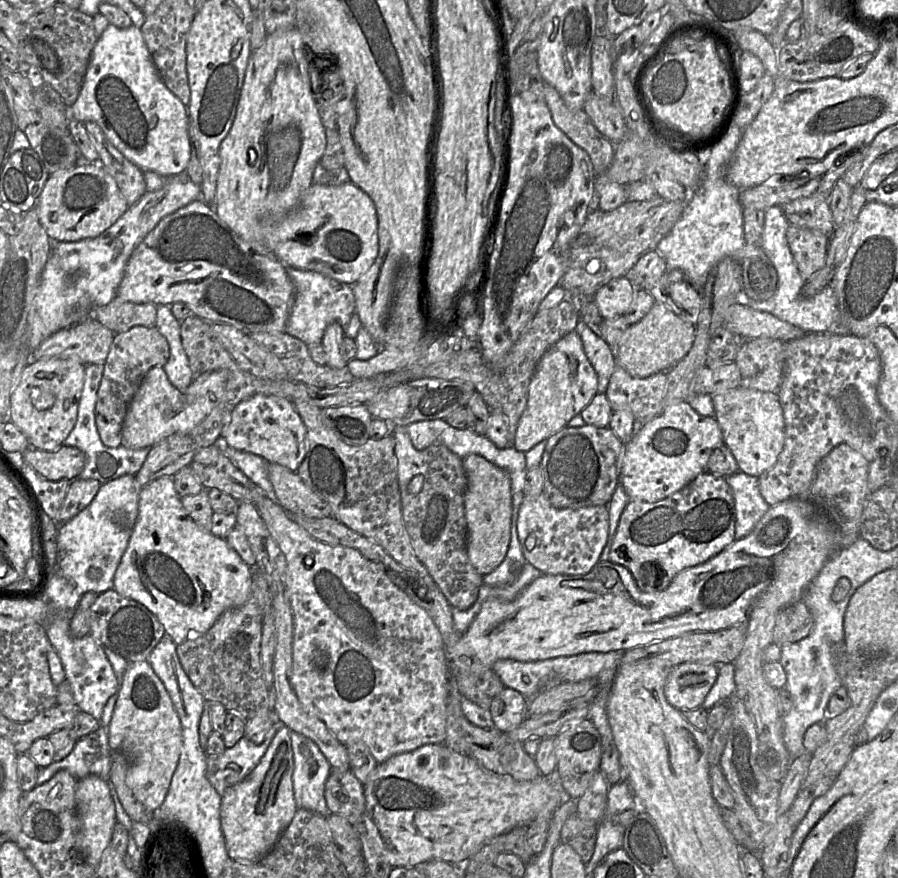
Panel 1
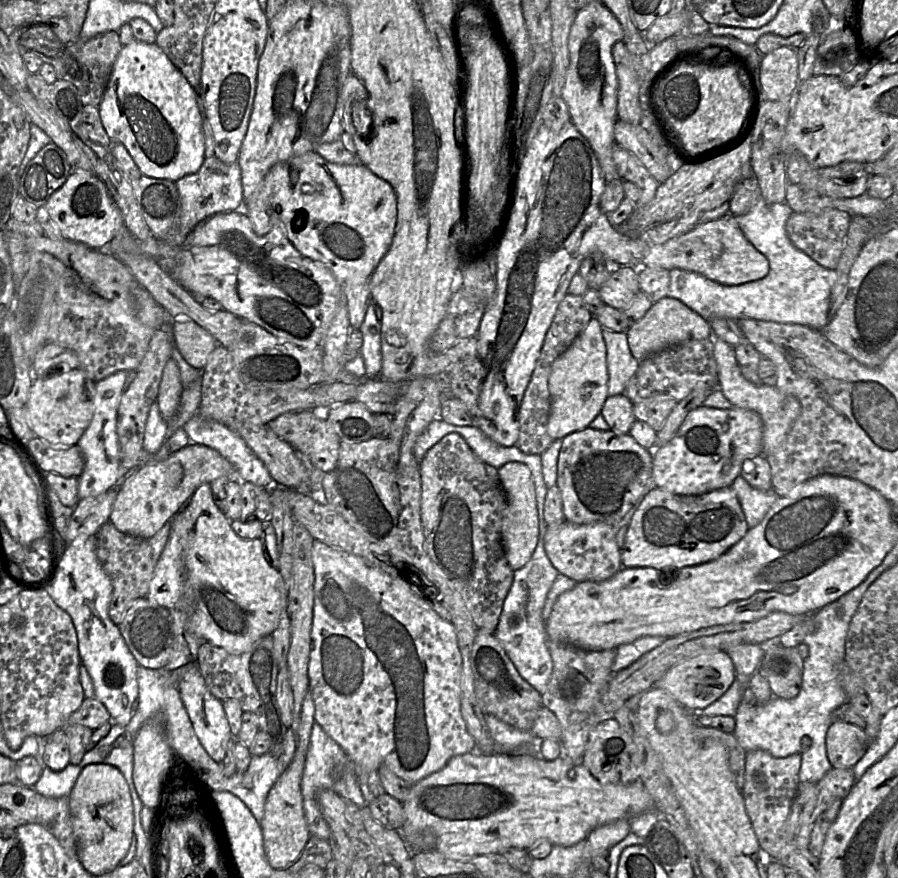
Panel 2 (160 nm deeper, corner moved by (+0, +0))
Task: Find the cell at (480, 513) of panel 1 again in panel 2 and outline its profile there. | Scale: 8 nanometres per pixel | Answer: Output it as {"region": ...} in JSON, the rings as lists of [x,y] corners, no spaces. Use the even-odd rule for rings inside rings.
{"region":[[[511,461],[498,468],[507,496],[507,508],[501,524],[502,543],[507,561],[513,570],[523,567],[532,557],[540,536],[536,491],[530,469],[523,462]]]}

